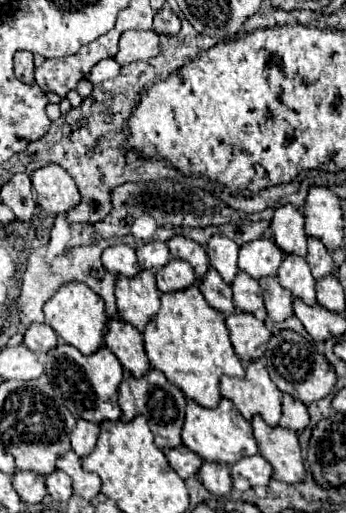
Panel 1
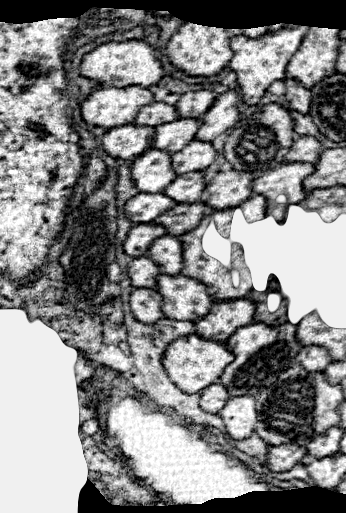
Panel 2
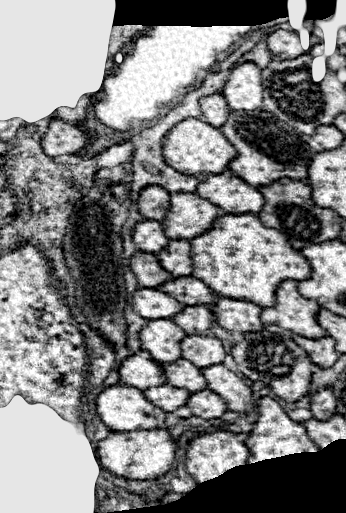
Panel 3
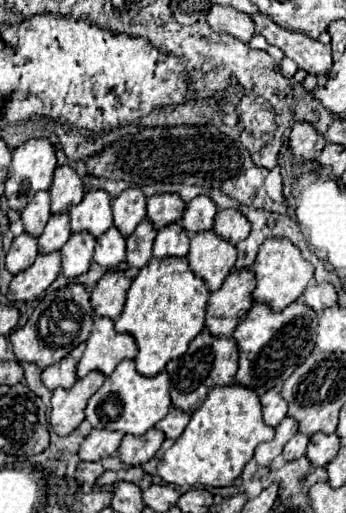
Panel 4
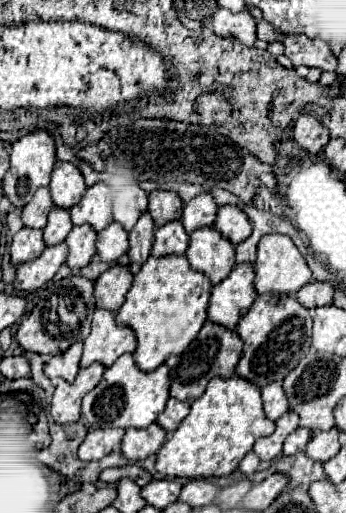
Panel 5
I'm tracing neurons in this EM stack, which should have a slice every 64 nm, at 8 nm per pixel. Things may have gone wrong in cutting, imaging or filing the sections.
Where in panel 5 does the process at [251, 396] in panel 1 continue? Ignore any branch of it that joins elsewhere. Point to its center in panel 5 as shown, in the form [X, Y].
[109, 340]

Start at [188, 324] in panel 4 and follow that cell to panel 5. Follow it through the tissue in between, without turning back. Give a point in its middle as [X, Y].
[168, 306]

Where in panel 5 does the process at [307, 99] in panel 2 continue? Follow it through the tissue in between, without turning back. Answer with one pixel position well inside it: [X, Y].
[16, 367]

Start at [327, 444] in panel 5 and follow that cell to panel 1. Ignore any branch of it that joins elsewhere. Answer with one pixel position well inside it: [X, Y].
[30, 487]

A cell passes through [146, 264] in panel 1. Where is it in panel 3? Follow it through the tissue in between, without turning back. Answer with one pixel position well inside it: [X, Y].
[150, 235]

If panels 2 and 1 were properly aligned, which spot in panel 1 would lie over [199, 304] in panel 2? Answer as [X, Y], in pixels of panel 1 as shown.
[134, 309]

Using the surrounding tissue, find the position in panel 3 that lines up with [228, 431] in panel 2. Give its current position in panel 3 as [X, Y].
[234, 73]

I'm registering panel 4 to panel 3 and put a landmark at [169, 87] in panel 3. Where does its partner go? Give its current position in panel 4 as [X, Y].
[342, 259]

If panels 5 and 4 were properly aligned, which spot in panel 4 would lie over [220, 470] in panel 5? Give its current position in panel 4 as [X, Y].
[224, 475]

